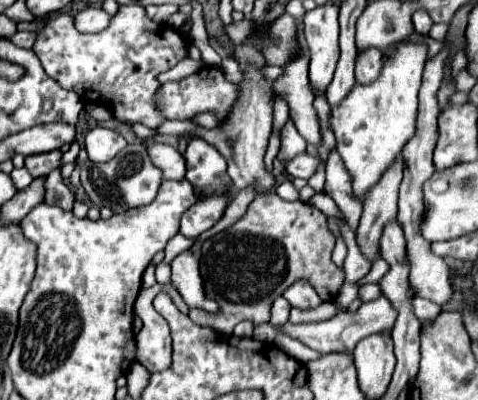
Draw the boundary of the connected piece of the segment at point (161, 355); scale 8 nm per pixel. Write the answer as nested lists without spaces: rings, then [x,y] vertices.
[[[155,283],[153,287],[143,287],[139,291],[139,297],[135,301],[135,313],[143,321],[143,327],[135,337],[135,341],[137,341],[137,357],[135,359],[149,373],[163,371],[171,363],[169,325],[153,307],[153,299],[159,293],[167,293],[182,313],[188,314],[190,310],[183,297],[179,297],[177,289],[171,283],[165,283],[165,285]]]

